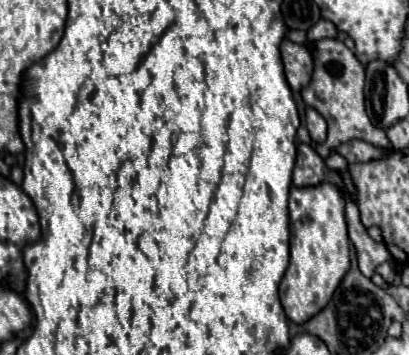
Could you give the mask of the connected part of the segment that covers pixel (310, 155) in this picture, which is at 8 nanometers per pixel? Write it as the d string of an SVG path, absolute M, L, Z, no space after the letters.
M300 143L298 145L298 157L296 157L296 167L292 175L292 183L296 187L314 187L324 181L324 161L322 157L310 147Z

